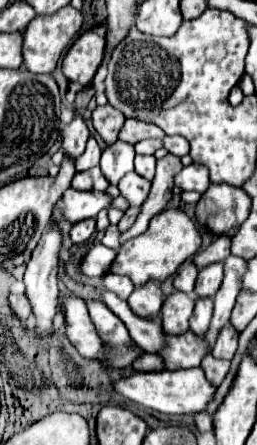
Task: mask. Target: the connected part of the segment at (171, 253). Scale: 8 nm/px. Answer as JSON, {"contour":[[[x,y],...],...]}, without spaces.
{"contour":[[[164,209],[162,213],[152,217],[146,233],[126,241],[120,247],[110,271],[130,277],[136,287],[144,285],[150,279],[164,281],[166,277],[176,273],[176,269],[200,249],[200,243],[202,237],[196,223],[182,209]]]}

